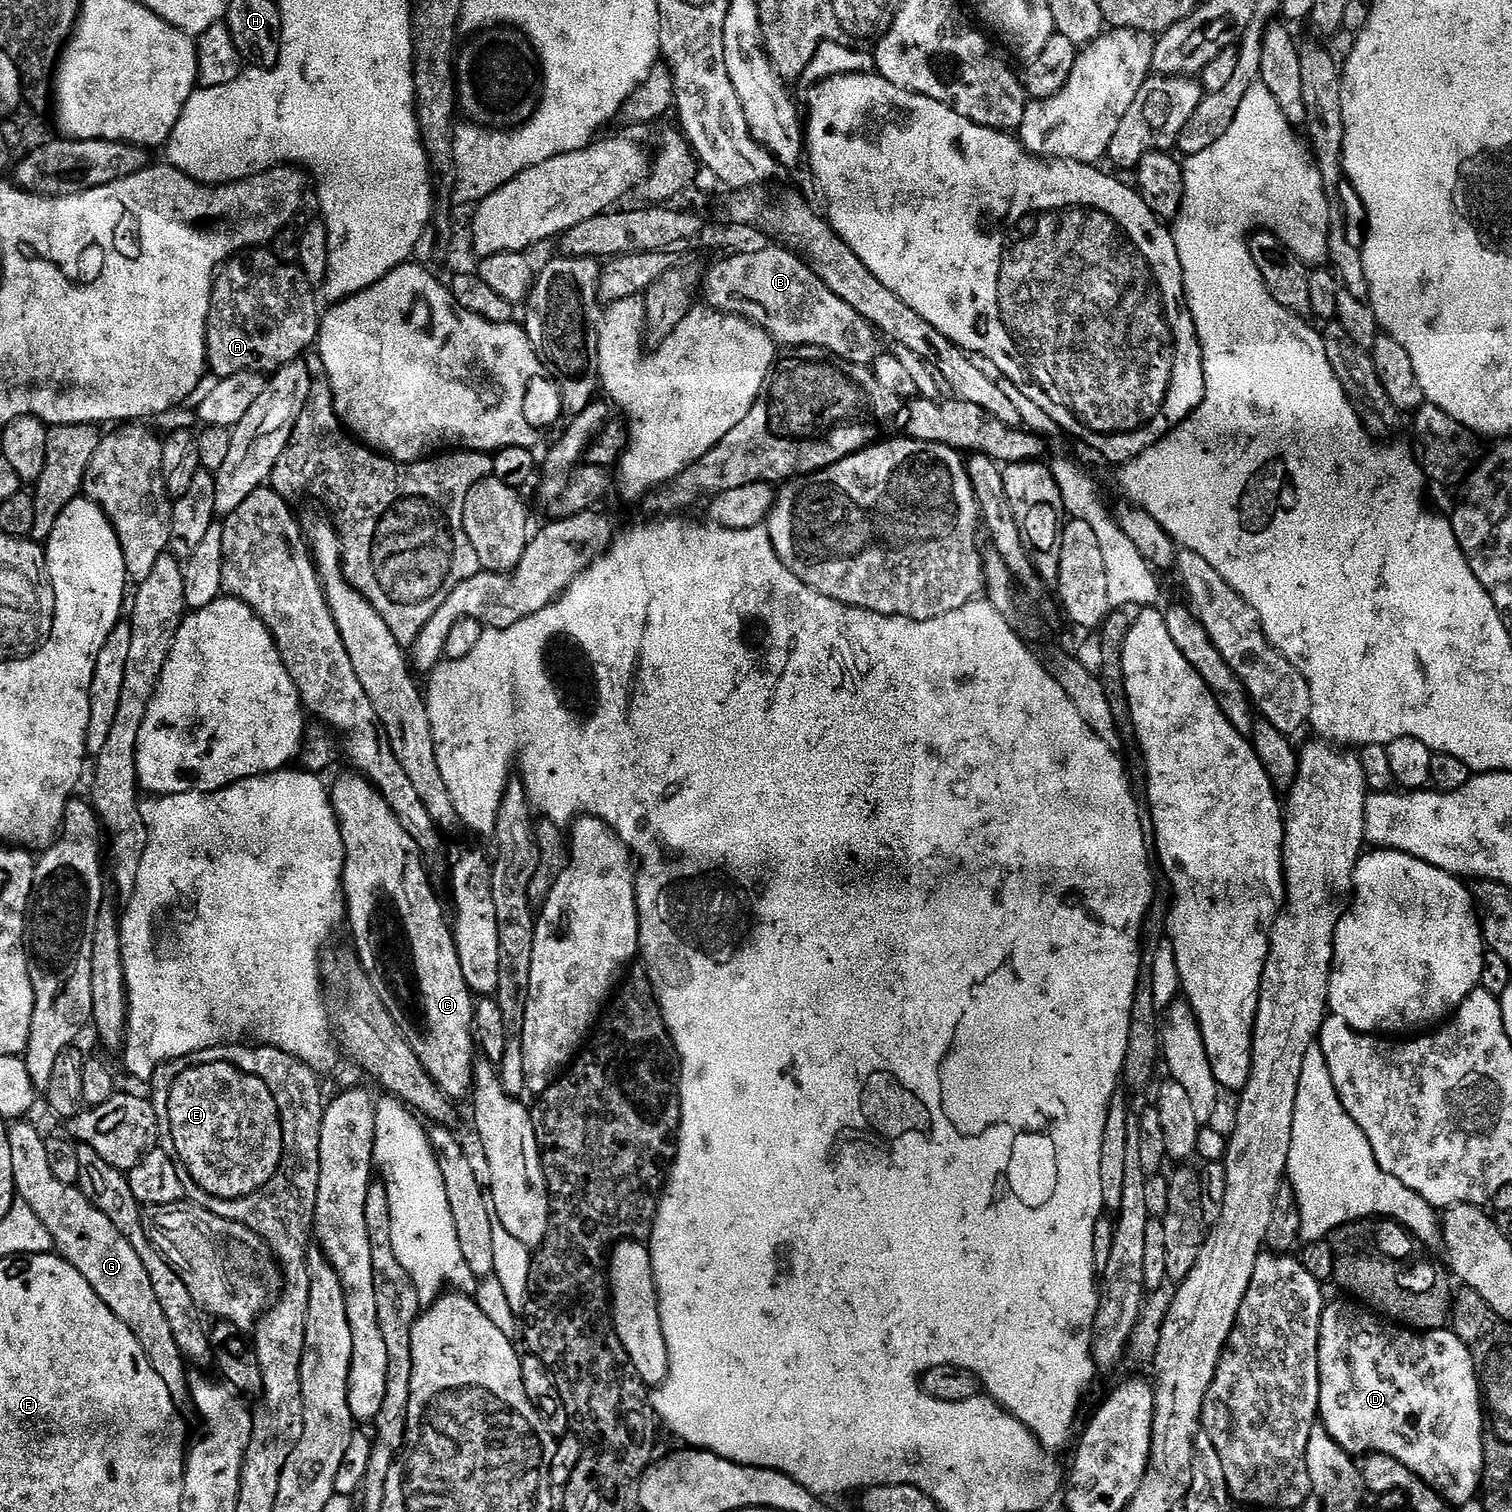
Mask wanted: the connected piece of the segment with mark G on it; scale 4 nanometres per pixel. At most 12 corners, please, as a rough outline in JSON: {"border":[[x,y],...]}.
{"border":[[34,1125],[8,1130],[17,1197],[59,1256],[135,1334],[178,1406],[190,1400],[142,1258]]}

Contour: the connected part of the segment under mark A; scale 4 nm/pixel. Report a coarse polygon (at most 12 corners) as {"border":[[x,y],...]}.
{"border":[[268,250],[212,281],[213,377],[275,374],[317,343],[313,281]]}

